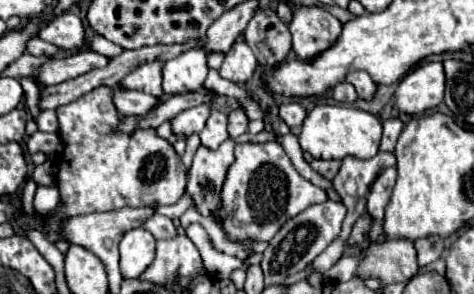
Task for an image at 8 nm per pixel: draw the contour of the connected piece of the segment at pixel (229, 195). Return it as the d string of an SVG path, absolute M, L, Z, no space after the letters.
M280 142L236 144L236 162L228 168L222 190L224 216L220 224L232 242L272 240L286 220L294 218L310 204L326 200L328 196L322 188L298 174Z

